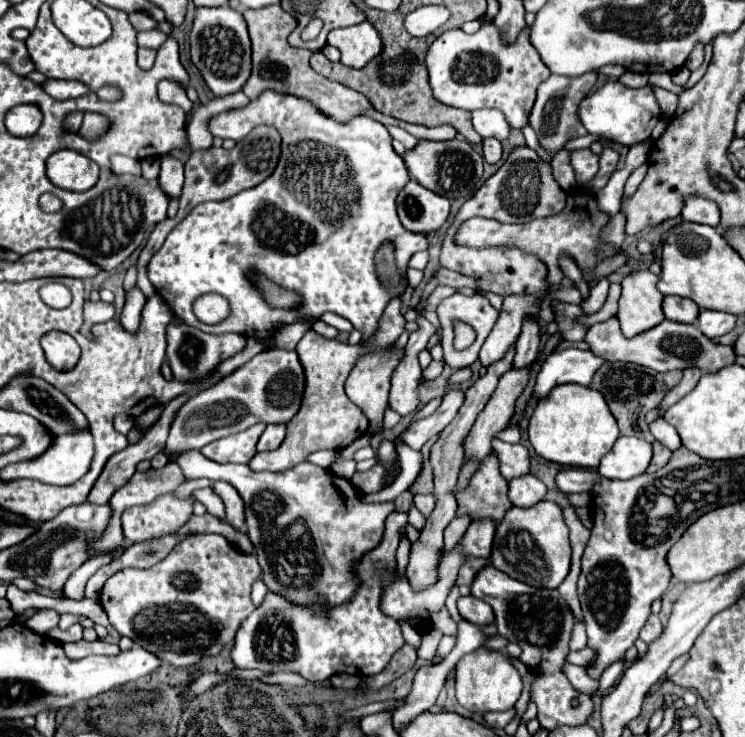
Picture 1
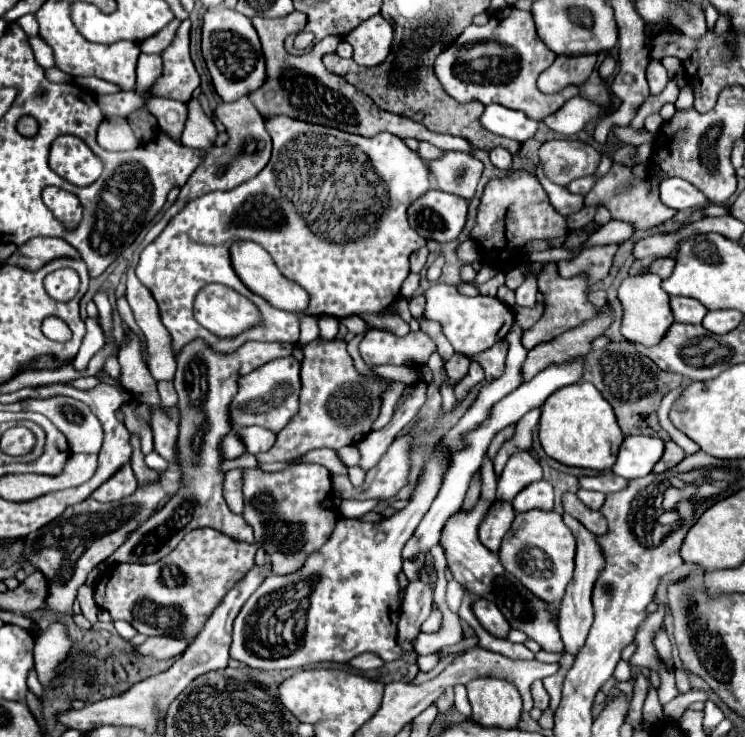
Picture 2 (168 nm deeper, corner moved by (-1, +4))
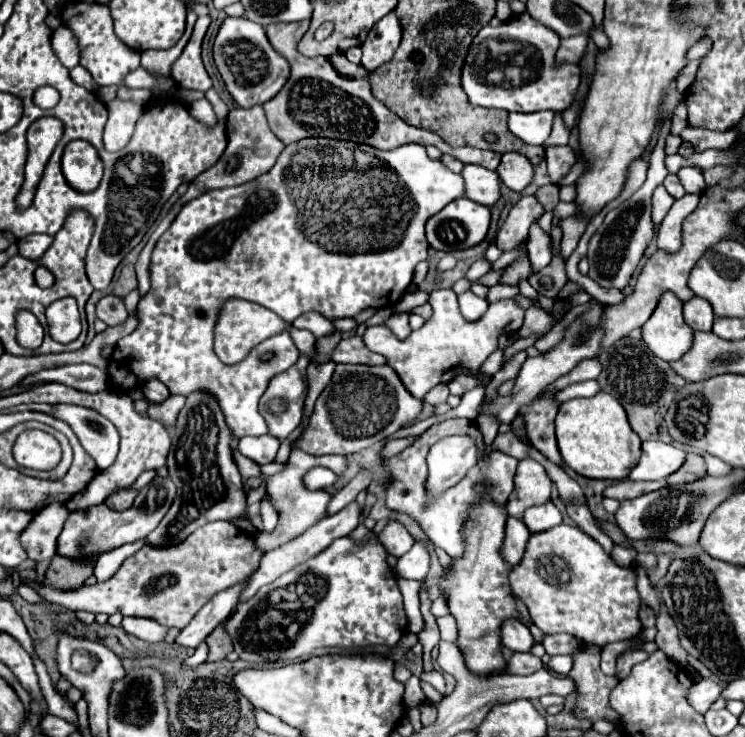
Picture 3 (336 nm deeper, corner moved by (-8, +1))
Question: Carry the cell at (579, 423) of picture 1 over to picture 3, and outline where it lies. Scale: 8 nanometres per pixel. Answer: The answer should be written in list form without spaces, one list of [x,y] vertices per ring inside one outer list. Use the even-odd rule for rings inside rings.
[[[599,392],[593,398],[573,398],[563,402],[555,418],[555,434],[563,462],[587,478],[627,478],[631,466],[635,466],[641,456],[641,440],[631,430],[623,406],[605,392]]]

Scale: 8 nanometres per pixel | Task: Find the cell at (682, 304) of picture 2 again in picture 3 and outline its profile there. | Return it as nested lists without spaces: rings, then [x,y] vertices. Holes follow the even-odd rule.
[[[691,298],[683,304],[683,314],[685,314],[685,322],[693,328],[693,330],[711,330],[713,326],[713,320],[715,320],[715,314],[713,314],[713,308],[707,300],[703,298]]]

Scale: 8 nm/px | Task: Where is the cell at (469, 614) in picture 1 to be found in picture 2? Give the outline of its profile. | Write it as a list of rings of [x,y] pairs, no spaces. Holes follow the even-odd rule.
[[[476,599],[474,601],[474,613],[480,621],[480,625],[494,637],[506,639],[510,633],[510,625],[508,621],[504,621],[504,615],[500,613],[500,609],[496,609],[496,605],[492,601],[486,599]]]

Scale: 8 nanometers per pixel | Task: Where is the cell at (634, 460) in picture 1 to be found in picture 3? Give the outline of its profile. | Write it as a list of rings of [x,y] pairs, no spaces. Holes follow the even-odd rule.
[[[649,440],[641,444],[639,464],[631,470],[631,480],[663,480],[679,464],[683,464],[685,452],[673,444],[665,444],[659,440]]]

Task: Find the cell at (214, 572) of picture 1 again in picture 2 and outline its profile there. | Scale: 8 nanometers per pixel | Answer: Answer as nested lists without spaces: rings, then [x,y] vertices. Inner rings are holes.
[[[200,527],[190,531],[170,555],[156,563],[112,565],[96,583],[94,601],[106,609],[114,621],[128,621],[138,633],[148,637],[170,635],[194,639],[224,593],[252,569],[254,553],[254,543],[236,541],[212,527]]]

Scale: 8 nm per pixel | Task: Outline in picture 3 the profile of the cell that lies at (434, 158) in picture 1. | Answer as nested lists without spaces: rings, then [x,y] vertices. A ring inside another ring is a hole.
[[[465,164],[461,172],[465,180],[465,196],[477,204],[493,206],[499,198],[499,176],[477,164]]]

